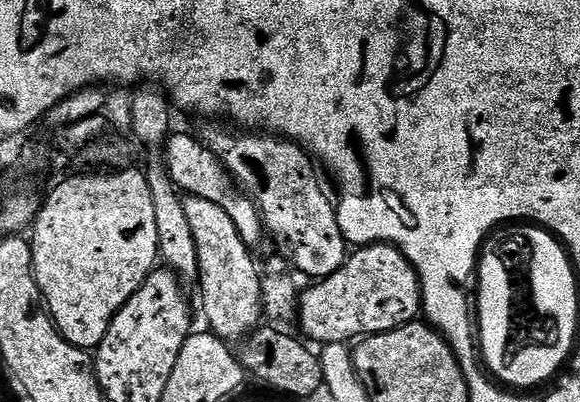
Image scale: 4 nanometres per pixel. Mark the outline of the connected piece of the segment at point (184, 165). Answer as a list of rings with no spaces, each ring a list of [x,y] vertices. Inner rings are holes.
[[[172,132],[165,142],[165,164],[167,174],[171,177],[171,182],[175,188],[182,191],[188,197],[200,197],[215,203],[222,208],[233,219],[233,224],[238,235],[244,243],[250,247],[256,247],[265,238],[263,228],[263,218],[259,215],[259,207],[251,200],[248,194],[239,188],[234,177],[227,172],[223,161],[213,150],[202,140],[190,137],[187,133]]]

